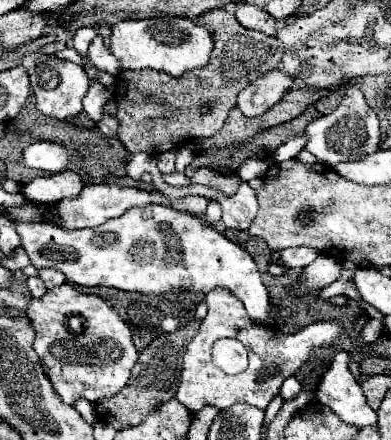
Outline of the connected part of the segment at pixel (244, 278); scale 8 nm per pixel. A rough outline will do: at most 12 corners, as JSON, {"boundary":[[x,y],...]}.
{"boundary":[[147,204],[99,232],[17,222],[35,268],[77,286],[239,296],[257,264],[201,214]]}

